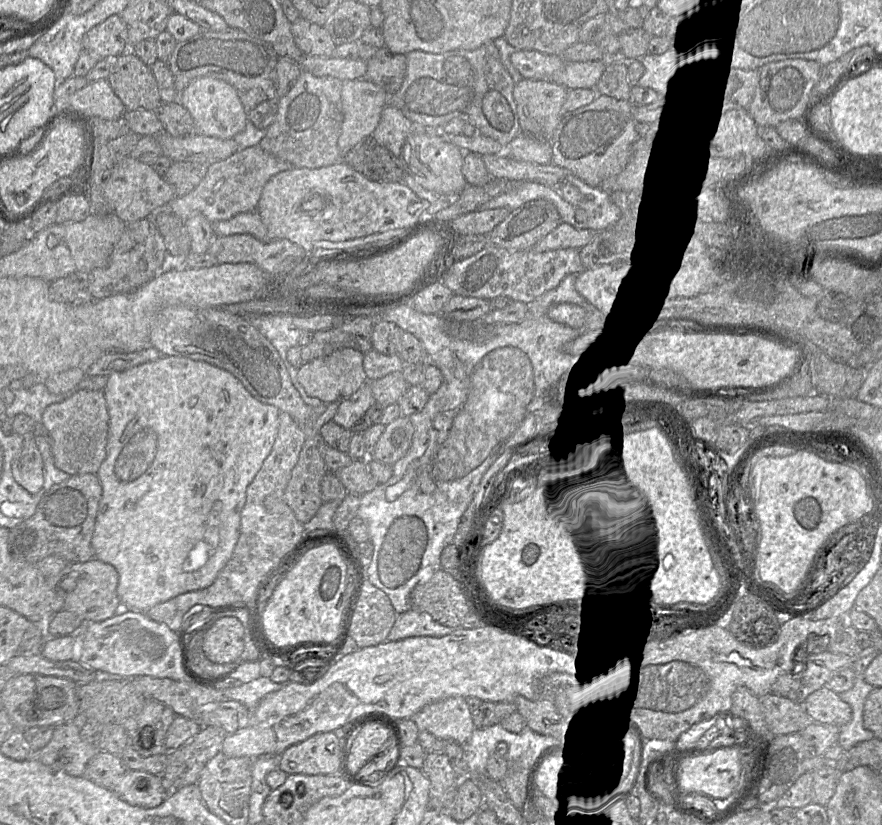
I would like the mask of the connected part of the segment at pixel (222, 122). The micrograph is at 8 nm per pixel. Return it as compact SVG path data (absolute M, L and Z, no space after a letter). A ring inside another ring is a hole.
M210 76L198 77L179 94L178 101L193 118L198 135L232 139L245 129L248 114L236 89L223 80Z

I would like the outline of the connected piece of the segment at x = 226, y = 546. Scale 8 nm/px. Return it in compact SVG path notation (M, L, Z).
M162 356L156 361L112 373L108 376L103 393L108 409L109 428L106 458L96 473L102 495L91 545L94 558L112 565L118 573L117 595L121 607L146 612L180 594L210 586L230 559L240 534L241 511L246 502L247 487L272 450L278 434L280 410L254 398L228 371L207 362L179 356Z

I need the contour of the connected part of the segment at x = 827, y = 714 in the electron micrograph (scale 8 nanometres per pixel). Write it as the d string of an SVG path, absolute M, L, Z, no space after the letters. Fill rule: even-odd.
M822 687L810 694L803 703L813 722L843 726L851 719L851 707L839 694Z

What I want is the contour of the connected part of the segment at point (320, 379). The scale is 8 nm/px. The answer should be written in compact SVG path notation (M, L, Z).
M342 348L330 355L303 363L297 372L297 379L305 391L326 403L345 399L362 387L367 380L363 352L353 348Z

